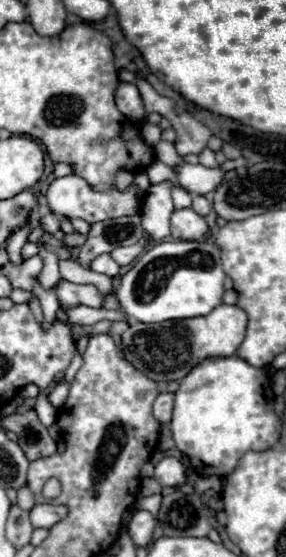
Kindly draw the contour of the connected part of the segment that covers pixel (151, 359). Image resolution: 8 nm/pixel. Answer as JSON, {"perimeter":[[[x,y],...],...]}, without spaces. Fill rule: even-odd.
{"perimeter":[[[222,303],[210,315],[182,319],[182,321],[164,321],[164,323],[132,323],[122,333],[124,357],[138,371],[148,375],[154,381],[180,381],[196,363],[212,355],[234,355],[242,345],[248,329],[248,313],[238,305]]]}

